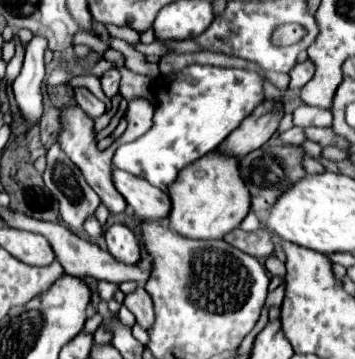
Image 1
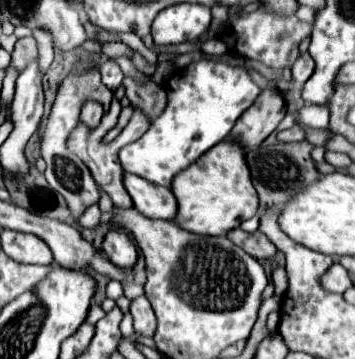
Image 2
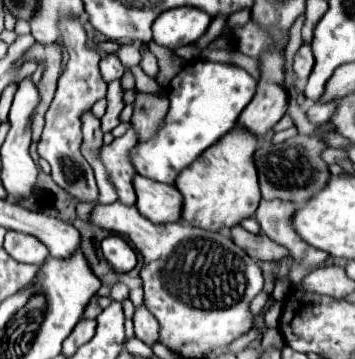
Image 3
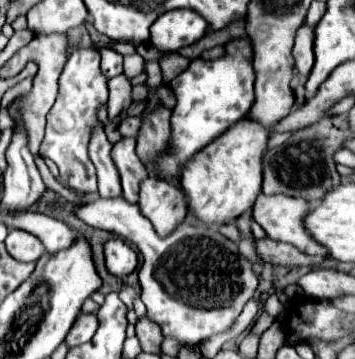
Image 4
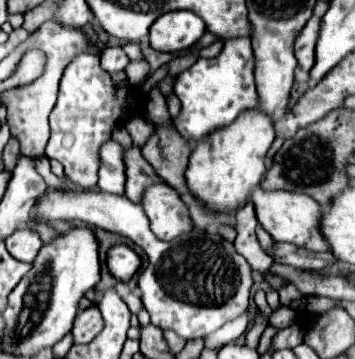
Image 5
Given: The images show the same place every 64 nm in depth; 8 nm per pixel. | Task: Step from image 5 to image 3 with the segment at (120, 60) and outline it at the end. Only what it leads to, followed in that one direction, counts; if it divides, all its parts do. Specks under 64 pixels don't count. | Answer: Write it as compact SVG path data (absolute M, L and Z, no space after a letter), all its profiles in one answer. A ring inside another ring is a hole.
M108 54L100 60L100 72L102 72L102 78L106 82L112 82L112 80L120 80L122 74L124 74L124 66L120 64L120 60L114 56L114 54Z

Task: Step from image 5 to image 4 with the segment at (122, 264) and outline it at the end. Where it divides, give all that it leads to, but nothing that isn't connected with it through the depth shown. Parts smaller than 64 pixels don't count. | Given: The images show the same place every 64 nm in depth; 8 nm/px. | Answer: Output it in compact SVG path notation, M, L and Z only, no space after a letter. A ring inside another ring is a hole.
M112 238L104 244L104 254L106 254L106 268L110 274L126 278L136 266L138 266L138 256L136 252L120 238Z

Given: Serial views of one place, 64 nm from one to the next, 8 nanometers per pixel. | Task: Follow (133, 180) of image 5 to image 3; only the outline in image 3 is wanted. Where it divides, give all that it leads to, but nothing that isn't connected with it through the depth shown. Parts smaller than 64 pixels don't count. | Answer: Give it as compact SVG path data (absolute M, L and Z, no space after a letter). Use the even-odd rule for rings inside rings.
M128 128L128 132L120 138L114 138L110 146L102 146L98 152L100 162L106 168L108 180L112 182L118 200L126 206L132 206L136 202L136 194L132 188L132 178L134 178L134 168L128 160L128 150L138 142L136 130Z

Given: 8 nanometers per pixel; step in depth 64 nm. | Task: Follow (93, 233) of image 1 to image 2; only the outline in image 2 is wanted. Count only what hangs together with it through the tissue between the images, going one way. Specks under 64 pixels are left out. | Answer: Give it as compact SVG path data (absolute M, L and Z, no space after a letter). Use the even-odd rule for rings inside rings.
M90 206L86 216L80 216L80 226L94 230L98 224L100 224L100 210L98 210L98 206Z

